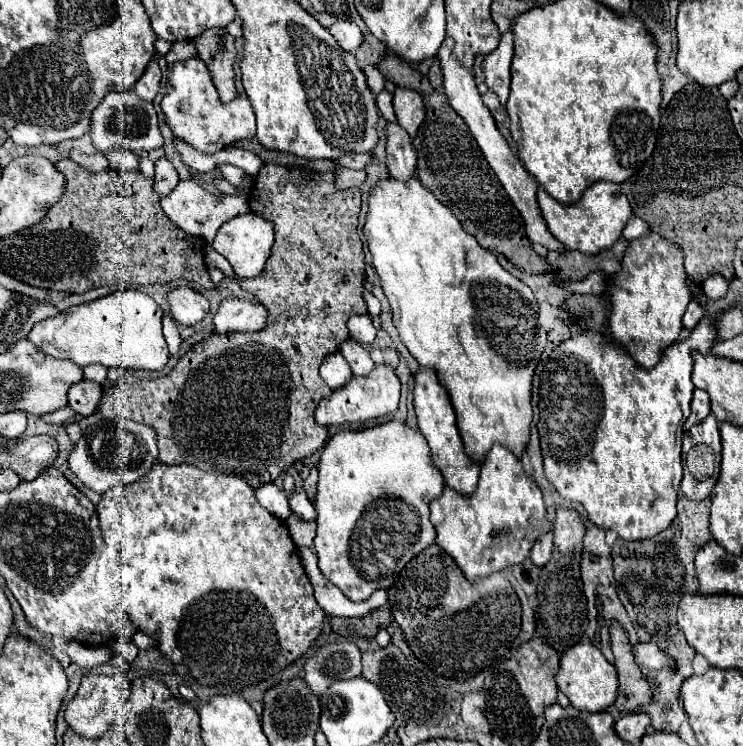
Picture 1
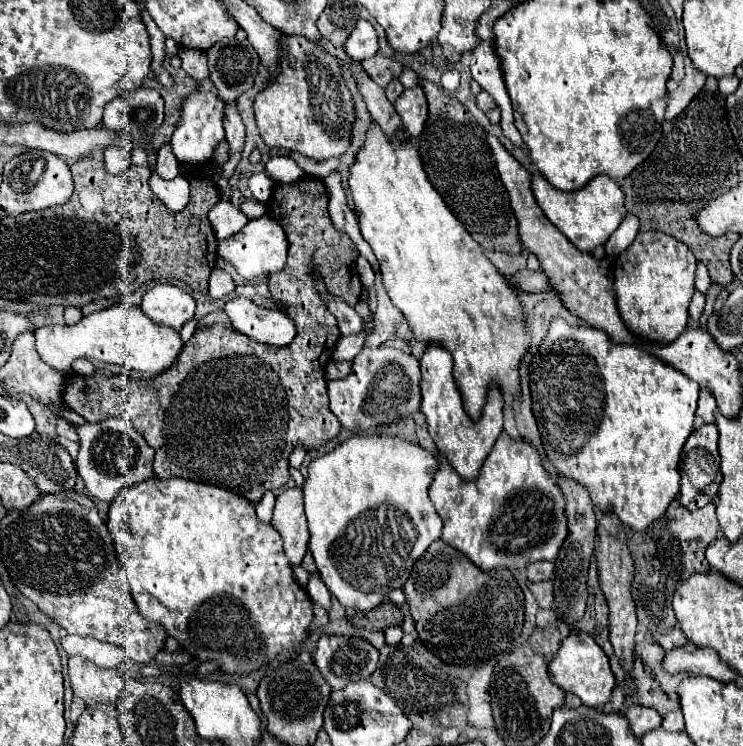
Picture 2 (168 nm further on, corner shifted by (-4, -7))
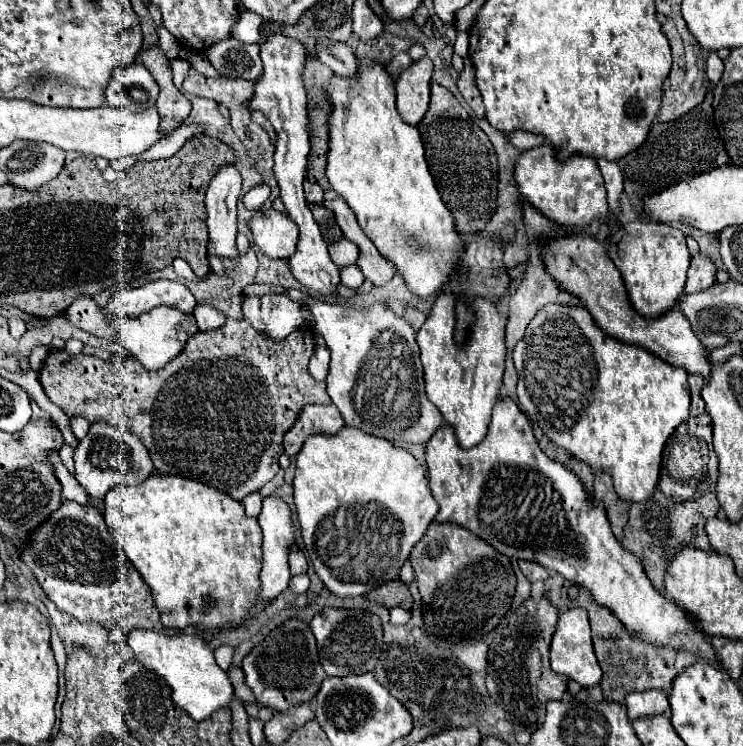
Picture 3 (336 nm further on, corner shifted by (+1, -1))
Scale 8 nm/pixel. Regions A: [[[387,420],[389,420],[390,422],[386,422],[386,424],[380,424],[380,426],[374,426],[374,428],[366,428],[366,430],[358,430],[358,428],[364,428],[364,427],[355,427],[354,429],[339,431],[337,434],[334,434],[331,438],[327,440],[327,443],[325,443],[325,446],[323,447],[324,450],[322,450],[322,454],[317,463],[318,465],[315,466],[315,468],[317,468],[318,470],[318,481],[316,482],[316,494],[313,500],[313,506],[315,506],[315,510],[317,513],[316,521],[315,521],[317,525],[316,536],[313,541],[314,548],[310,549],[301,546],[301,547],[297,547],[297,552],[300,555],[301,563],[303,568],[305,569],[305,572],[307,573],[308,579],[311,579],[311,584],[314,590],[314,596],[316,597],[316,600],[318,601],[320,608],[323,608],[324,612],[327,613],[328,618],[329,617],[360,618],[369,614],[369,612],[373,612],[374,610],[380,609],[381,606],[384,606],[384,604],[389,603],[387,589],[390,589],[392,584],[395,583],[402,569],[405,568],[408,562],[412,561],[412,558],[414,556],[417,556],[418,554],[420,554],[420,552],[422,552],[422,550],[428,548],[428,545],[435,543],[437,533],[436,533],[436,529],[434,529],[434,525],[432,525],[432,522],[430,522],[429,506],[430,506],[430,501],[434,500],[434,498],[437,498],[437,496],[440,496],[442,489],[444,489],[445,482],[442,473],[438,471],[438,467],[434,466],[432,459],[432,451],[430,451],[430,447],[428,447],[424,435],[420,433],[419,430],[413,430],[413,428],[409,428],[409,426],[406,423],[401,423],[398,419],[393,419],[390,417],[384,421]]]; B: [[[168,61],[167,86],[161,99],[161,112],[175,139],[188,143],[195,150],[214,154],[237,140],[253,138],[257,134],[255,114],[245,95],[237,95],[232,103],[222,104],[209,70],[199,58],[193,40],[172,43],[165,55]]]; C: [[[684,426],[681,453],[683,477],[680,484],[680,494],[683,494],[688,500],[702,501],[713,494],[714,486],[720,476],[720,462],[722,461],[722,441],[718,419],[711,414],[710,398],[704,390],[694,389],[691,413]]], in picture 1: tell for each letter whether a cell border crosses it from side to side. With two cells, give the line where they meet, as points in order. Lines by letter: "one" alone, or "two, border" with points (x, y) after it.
A: two, border (313, 548), (319, 571), (350, 599), (362, 601), (376, 589), (386, 589)
B: two, border (197, 55), (173, 61), (169, 64)
C: two, border (710, 414), (697, 423), (685, 429)

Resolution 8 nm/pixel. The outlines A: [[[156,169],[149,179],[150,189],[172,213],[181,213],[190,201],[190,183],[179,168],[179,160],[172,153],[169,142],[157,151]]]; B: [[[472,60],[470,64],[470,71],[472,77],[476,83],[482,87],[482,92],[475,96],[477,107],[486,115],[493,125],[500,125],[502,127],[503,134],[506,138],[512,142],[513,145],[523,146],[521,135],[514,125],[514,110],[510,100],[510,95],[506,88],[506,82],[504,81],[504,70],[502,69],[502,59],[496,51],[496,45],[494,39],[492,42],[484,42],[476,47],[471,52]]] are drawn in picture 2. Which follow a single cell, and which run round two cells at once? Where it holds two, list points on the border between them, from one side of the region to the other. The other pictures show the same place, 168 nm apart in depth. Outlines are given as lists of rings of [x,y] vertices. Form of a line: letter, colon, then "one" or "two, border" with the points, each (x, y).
A: two, border (154, 172), (165, 179), (181, 175)
B: two, border (483, 91), (497, 104), (500, 111), (499, 123)

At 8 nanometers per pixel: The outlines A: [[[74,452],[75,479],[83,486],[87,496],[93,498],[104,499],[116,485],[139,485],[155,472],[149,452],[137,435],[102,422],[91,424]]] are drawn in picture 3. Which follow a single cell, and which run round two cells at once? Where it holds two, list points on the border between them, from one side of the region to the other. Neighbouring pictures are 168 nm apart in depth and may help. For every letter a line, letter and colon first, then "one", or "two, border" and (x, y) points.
A: one

